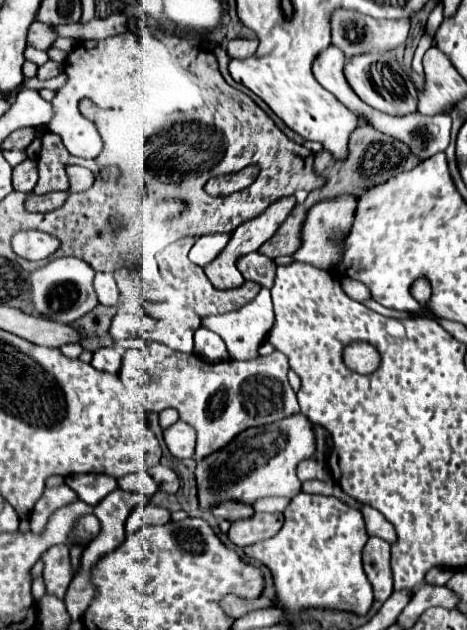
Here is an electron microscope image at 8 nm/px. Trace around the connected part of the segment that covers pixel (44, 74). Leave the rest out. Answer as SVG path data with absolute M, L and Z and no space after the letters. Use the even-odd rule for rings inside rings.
M48 60L41 68L39 68L39 72L37 72L37 78L39 80L49 80L59 74L63 70L63 66L61 64L57 64L57 62Z

